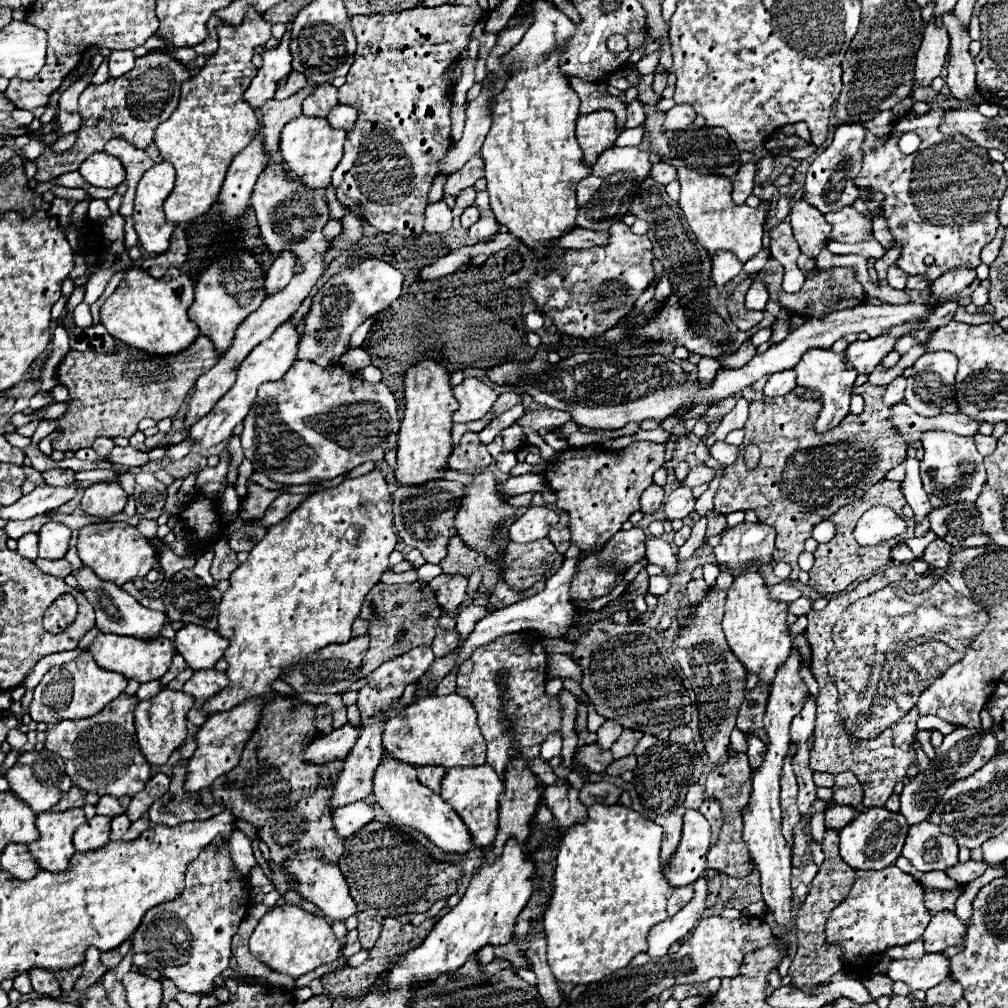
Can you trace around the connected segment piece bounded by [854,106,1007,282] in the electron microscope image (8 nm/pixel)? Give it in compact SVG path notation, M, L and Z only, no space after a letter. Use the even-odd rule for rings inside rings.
M931 108L927 114L915 116L915 118L903 118L895 120L895 126L891 128L887 140L879 142L873 132L865 134L863 140L863 168L861 174L854 179L854 183L860 188L870 188L875 192L883 192L883 216L887 218L889 230L895 236L897 242L903 244L901 258L897 260L897 266L901 266L907 274L927 274L929 282L937 280L941 274L953 270L953 268L977 268L981 264L979 252L985 244L989 244L995 238L995 230L999 226L997 222L997 210L999 200L1003 192L1007 190L1005 172L999 162L993 162L985 148L975 146L965 136L947 136L939 130L941 118L945 110L943 108ZM905 132L915 132L921 136L921 146L913 154L903 154L897 146L899 136ZM925 256L935 258L935 268L925 266Z

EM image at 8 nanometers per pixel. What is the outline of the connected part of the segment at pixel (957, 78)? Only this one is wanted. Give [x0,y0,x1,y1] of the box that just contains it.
[941,10,977,104]

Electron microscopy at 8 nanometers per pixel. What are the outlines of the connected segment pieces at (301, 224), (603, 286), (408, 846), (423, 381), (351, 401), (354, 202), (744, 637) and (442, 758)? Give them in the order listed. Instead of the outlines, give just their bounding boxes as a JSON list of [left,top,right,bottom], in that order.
[[249,164,331,274],[529,222,653,338],[339,822,463,950],[395,360,459,486],[243,360,399,486],[333,6,481,236],[723,564,793,684],[383,694,487,766]]

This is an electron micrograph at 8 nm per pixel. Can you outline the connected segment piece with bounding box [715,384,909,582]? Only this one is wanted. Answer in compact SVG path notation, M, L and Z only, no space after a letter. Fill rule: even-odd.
M863 384L855 386L857 394L865 400L865 410L861 414L847 414L845 420L829 432L815 432L815 420L821 412L821 400L805 400L793 392L781 398L763 398L749 404L749 418L745 422L745 442L739 446L739 458L735 464L725 468L721 476L717 494L715 494L715 510L721 514L731 514L735 510L753 510L759 514L763 524L769 524L777 530L775 542L775 562L787 562L793 572L791 580L795 582L799 576L797 558L805 550L805 540L811 538L813 528L821 522L831 518L839 508L847 506L853 498L861 498L873 484L885 480L887 472L901 464L907 458L907 442L895 432L897 428L891 426L891 406L883 404L885 386ZM747 444L757 444L761 450L761 462L755 470L747 470L743 462L743 450Z

